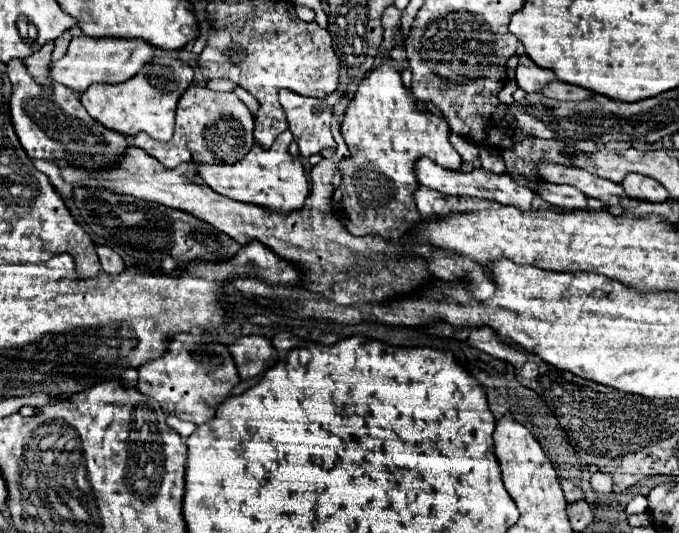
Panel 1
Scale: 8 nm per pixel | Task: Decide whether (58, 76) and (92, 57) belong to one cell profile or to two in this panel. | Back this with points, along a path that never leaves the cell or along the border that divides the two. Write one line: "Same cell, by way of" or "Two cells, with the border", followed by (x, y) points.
Same cell, by way of (74, 69)

